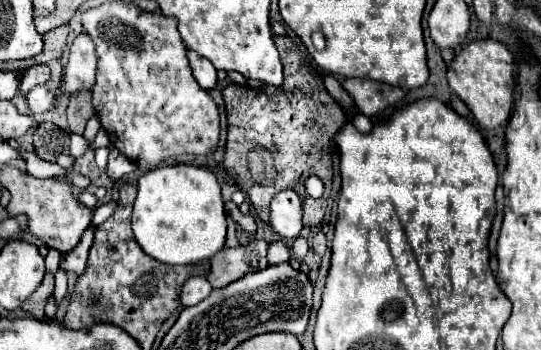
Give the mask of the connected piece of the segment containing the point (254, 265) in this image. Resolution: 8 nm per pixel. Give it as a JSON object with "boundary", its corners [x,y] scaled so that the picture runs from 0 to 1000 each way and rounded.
{"boundary":[[[466,683],[462,694],[433,711],[425,706],[407,711],[407,723],[399,723],[388,746],[392,751],[392,769],[384,786],[388,814],[407,826],[444,797],[458,774],[492,769],[495,763],[492,717],[495,717],[495,694],[488,683]]]}

